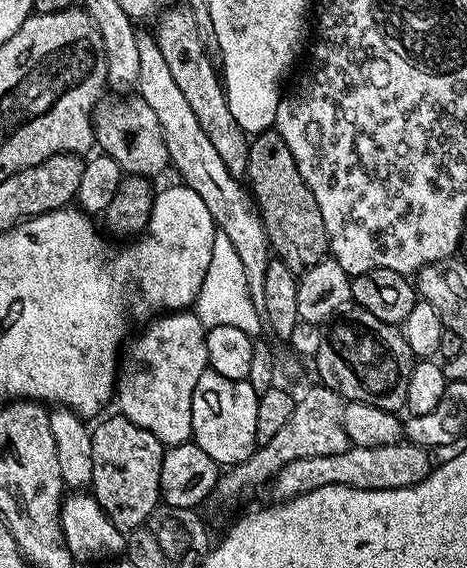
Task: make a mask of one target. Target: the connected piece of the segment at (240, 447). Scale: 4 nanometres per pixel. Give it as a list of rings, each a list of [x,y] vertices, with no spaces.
[[[207,368],[202,371],[202,375],[198,375],[198,383],[194,387],[194,399],[192,400],[192,441],[202,447],[202,451],[206,451],[206,455],[210,455],[210,459],[214,459],[216,464],[221,467],[231,467],[242,463],[246,459],[250,459],[250,455],[258,447],[256,444],[256,428],[258,427],[258,399],[260,394],[254,391],[254,387],[248,381],[239,381],[238,379],[226,379],[226,375],[218,375],[218,371]]]

